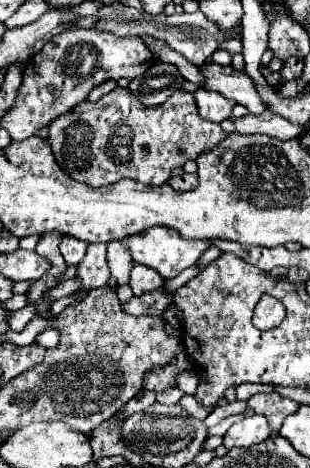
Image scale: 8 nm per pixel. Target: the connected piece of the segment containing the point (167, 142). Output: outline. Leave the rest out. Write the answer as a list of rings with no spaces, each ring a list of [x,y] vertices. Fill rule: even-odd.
[[[115,87],[99,101],[83,101],[67,117],[57,117],[47,139],[69,177],[89,187],[107,187],[127,177],[145,185],[165,185],[175,167],[211,151],[225,137],[219,125],[199,117],[193,93],[179,89],[163,105],[145,107],[127,89]]]

